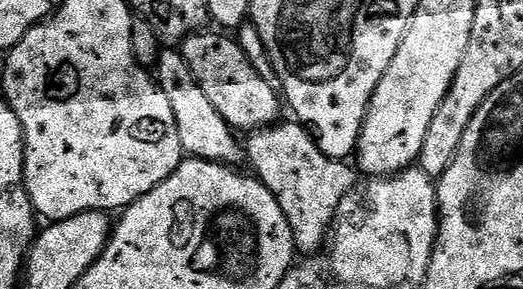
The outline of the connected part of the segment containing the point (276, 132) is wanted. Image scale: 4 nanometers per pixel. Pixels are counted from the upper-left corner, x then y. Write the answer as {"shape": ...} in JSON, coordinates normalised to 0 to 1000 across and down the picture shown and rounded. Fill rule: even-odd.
{"shape":[[[553,422],[484,457],[472,478],[478,484],[468,484],[467,536],[474,564],[478,550],[476,588],[528,682],[535,723],[543,723],[564,858],[593,882],[585,889],[600,889],[608,865],[608,879],[618,865],[639,765],[656,727],[654,685],[675,668],[688,606],[667,561],[637,550],[614,522],[579,429]]]}

